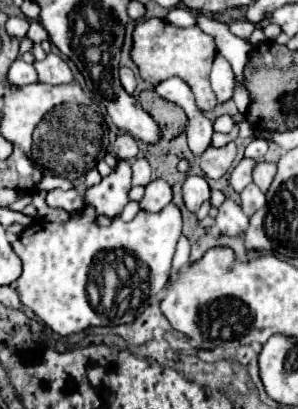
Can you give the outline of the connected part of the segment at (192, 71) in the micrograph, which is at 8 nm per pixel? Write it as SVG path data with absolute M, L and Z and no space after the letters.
M146 19L140 21L134 29L134 47L132 61L138 65L142 79L152 83L154 87L170 77L180 77L186 81L196 97L196 105L202 111L212 111L216 107L216 95L210 87L210 67L216 55L216 45L210 35L206 35L198 25L180 29L170 25L164 19Z

